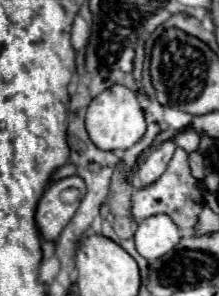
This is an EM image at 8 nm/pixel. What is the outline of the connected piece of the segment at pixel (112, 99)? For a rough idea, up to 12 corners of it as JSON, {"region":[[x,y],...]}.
{"region":[[116,84],[88,106],[100,150],[128,150],[146,132],[136,90]]}

